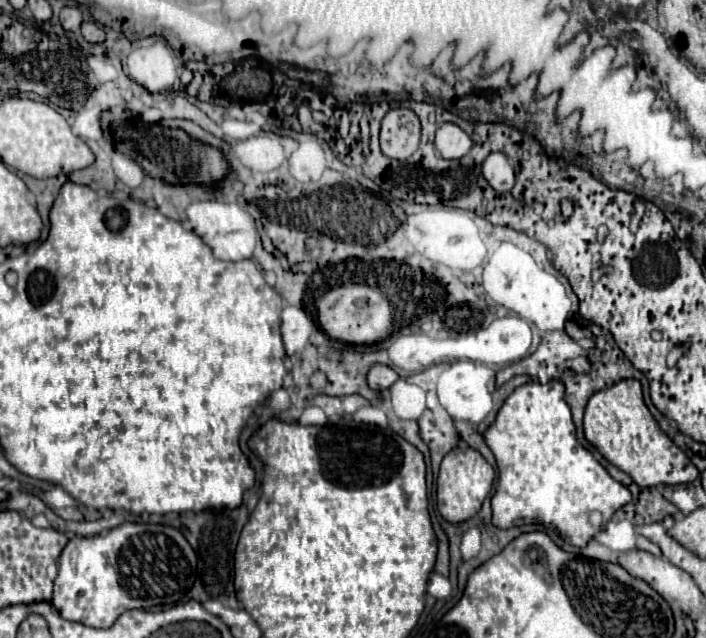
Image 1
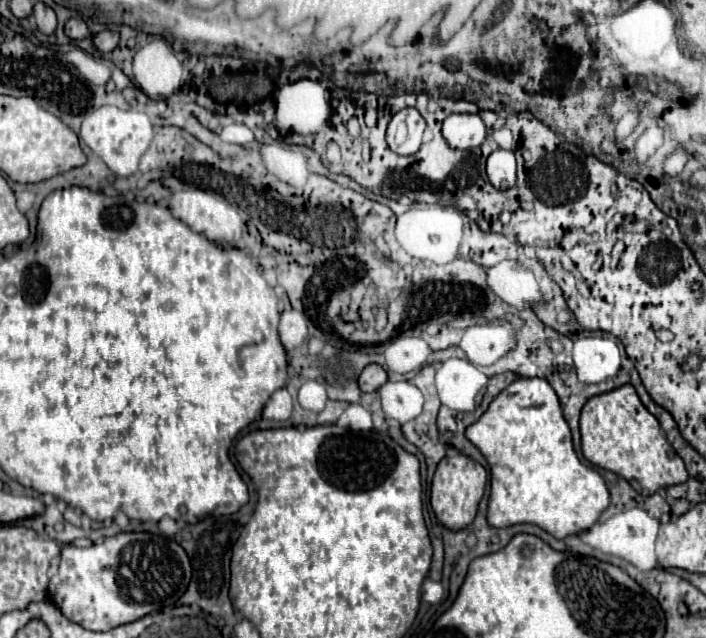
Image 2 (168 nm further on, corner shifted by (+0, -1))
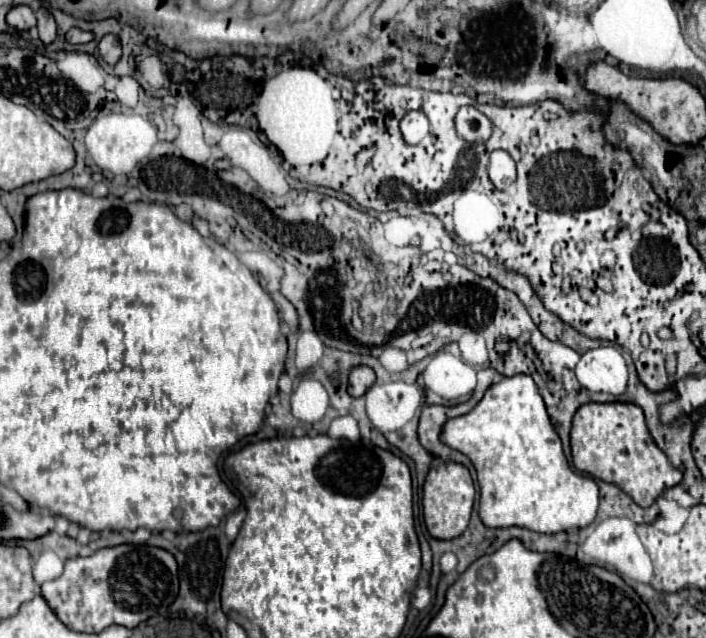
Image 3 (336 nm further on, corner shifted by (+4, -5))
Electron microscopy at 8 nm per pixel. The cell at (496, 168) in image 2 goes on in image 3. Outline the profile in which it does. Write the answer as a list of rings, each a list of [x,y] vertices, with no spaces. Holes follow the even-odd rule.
[[[494,151],[488,163],[488,177],[496,189],[506,191],[516,181],[514,159],[506,151]]]

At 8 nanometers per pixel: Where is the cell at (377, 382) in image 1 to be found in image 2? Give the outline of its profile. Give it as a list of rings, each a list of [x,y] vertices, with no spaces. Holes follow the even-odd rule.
[[[366,365],[364,371],[360,373],[358,377],[358,387],[360,391],[376,391],[380,389],[384,383],[388,381],[388,375],[386,371],[380,367],[380,365]]]

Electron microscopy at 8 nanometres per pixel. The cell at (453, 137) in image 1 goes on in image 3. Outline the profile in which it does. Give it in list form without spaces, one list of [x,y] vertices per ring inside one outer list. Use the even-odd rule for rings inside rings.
[[[460,107],[454,117],[456,133],[468,143],[482,143],[490,137],[490,119],[474,107]]]

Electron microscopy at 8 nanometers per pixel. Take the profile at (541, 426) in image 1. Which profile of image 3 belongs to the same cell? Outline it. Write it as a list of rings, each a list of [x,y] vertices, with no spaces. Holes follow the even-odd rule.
[[[514,375],[514,377],[504,377],[500,383],[492,385],[492,389],[488,389],[488,393],[482,397],[482,401],[476,405],[476,409],[472,409],[472,413],[466,413],[464,417],[456,417],[452,421],[448,421],[448,425],[444,425],[444,443],[450,445],[452,449],[458,449],[462,451],[464,455],[470,457],[470,461],[474,463],[476,467],[476,473],[478,473],[478,485],[480,485],[480,519],[486,527],[524,527],[524,529],[530,529],[530,531],[536,531],[536,533],[548,533],[548,535],[554,535],[554,533],[560,533],[560,531],[568,531],[572,527],[588,527],[594,517],[596,517],[596,511],[598,511],[598,485],[592,477],[586,477],[586,475],[580,475],[580,473],[574,473],[566,461],[566,455],[562,451],[562,441],[548,417],[548,411],[546,411],[546,403],[534,383],[534,379],[530,375]]]

